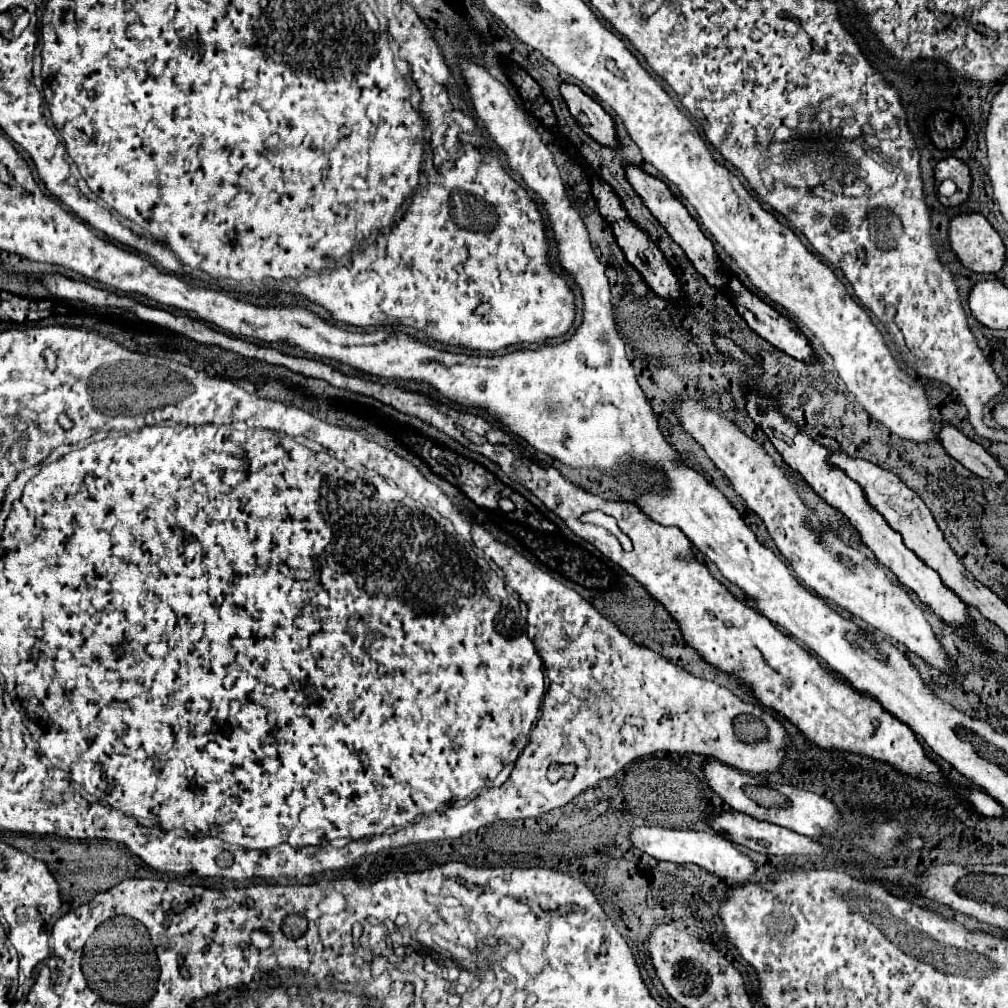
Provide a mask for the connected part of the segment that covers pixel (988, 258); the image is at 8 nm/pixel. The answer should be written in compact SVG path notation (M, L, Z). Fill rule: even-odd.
M980 212L952 216L948 242L958 260L974 272L998 272L1004 264L1002 238Z

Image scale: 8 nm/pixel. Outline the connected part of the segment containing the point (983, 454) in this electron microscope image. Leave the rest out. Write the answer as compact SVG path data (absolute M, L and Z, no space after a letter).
M944 422L938 434L944 450L964 468L990 482L1004 482L1004 468L978 442L970 440L960 428Z

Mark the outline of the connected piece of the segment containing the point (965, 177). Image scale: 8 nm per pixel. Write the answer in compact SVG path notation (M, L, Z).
M948 156L944 160L940 160L936 166L934 166L934 178L936 178L936 184L940 184L942 180L950 178L956 182L958 190L954 192L954 196L938 196L938 200L944 204L944 206L958 206L962 204L966 198L968 198L968 190L970 190L970 184L972 184L972 178L970 178L970 170L968 166L954 158L954 156Z

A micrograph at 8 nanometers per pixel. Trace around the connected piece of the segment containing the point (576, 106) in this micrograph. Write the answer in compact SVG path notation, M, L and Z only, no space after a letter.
M560 82L560 94L566 100L570 114L576 118L580 128L586 130L586 134L594 136L604 146L618 144L614 120L596 100L592 100L588 94L584 94L578 86L572 86L570 82Z

